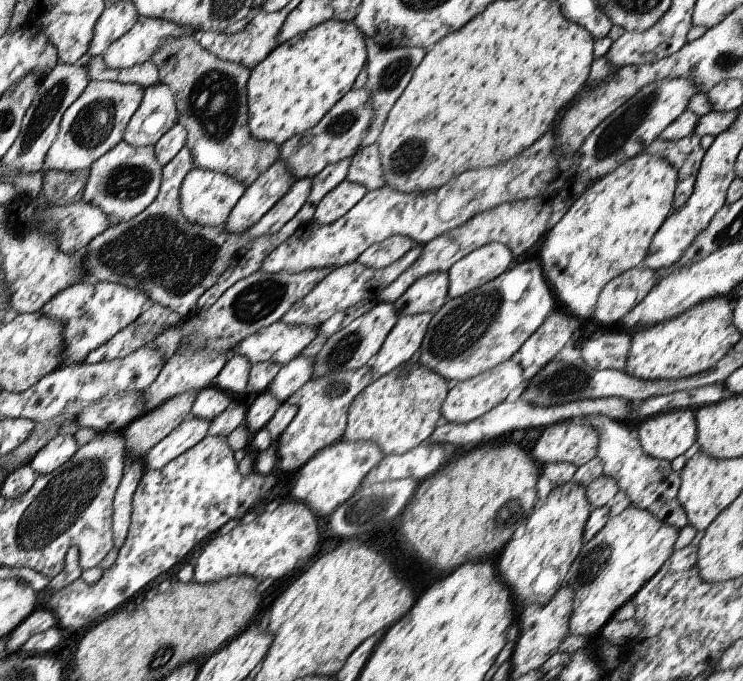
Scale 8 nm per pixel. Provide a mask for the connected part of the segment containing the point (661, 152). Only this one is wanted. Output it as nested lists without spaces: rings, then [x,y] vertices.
[[[692,134],[692,136],[682,137],[674,142],[663,141],[658,138],[649,144],[642,153],[664,157],[671,165],[676,166],[678,182],[672,208],[674,211],[682,208],[692,194],[696,174],[698,174],[705,155],[705,150],[700,145],[700,137]]]

